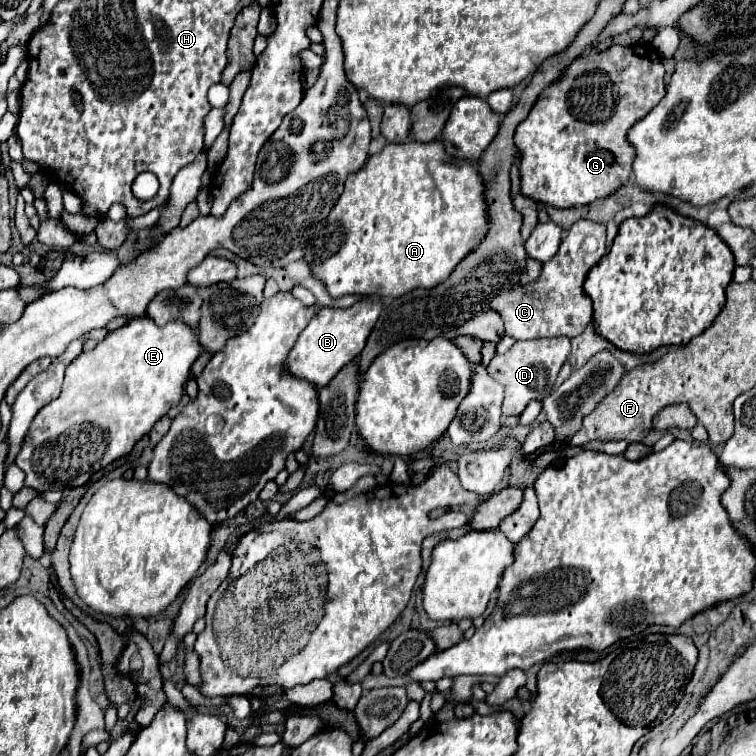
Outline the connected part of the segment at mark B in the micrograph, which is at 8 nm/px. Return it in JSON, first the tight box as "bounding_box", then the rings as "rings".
{"bounding_box":[287,297,383,387],"rings":[[[365,297],[347,309],[321,307],[317,315],[299,335],[289,359],[287,371],[315,383],[317,387],[327,385],[347,363],[351,363],[365,347],[365,341],[383,309],[383,301],[377,297]]]}

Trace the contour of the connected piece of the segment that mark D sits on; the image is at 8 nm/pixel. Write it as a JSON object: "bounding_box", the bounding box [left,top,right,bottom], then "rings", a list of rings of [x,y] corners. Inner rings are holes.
{"bounding_box":[487,337,571,417],"rings":[[[557,337],[557,339],[533,339],[533,341],[517,341],[515,347],[511,347],[503,355],[495,355],[491,363],[487,365],[487,373],[505,387],[505,399],[503,399],[503,415],[507,417],[519,417],[529,401],[539,399],[543,401],[545,395],[553,391],[555,379],[563,363],[567,361],[571,353],[571,339]]]}

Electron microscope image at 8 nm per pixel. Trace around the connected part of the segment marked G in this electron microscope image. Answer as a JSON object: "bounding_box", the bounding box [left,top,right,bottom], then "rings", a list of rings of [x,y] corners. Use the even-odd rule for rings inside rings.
{"bounding_box":[515,43,663,209],"rings":[[[651,43],[631,47],[611,45],[605,51],[591,49],[579,55],[569,69],[541,95],[531,115],[519,123],[515,145],[521,151],[521,193],[557,209],[587,205],[615,193],[633,173],[635,147],[627,143],[627,131],[643,119],[663,97],[663,63]]]}

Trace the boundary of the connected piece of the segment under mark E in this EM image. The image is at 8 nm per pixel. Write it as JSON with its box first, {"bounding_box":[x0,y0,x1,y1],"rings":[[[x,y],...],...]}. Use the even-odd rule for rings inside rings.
{"bounding_box":[15,315,201,493],"rings":[[[147,315],[135,317],[127,325],[107,333],[95,349],[79,355],[67,365],[61,395],[35,415],[23,441],[23,449],[15,459],[17,467],[25,471],[25,485],[39,493],[51,489],[51,485],[53,489],[79,487],[85,485],[93,473],[127,455],[133,445],[151,431],[153,423],[179,403],[185,381],[189,379],[189,369],[201,351],[199,337],[191,327],[183,327],[183,323],[167,323],[165,327],[159,327]]]}

